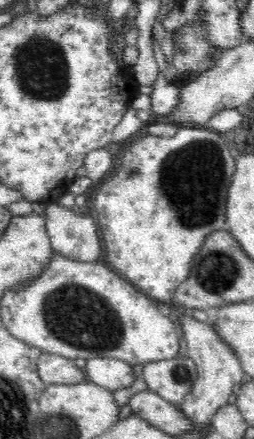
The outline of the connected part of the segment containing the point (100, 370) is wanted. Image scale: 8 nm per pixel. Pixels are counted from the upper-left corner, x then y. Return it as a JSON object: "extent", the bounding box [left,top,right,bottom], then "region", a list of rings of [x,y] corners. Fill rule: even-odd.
{"extent":[85,357,136,391],"region":[[[114,357],[87,359],[85,373],[87,381],[111,391],[130,387],[136,378],[132,365]]]}

